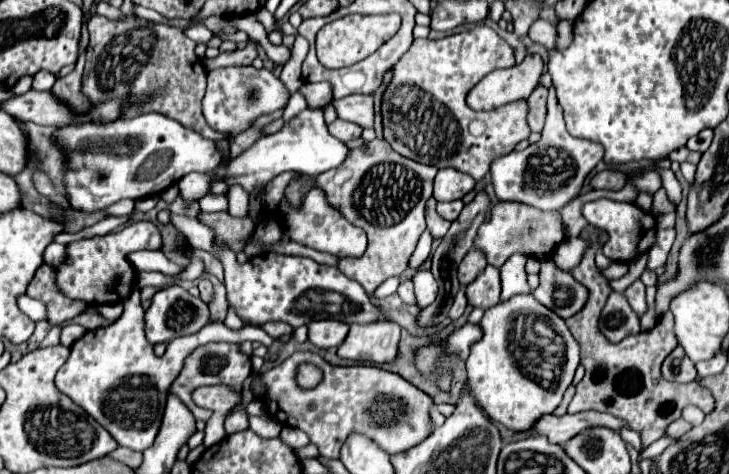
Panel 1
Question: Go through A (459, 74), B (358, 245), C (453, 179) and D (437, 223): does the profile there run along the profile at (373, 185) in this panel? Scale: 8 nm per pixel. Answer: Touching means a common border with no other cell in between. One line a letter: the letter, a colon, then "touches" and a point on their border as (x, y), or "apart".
A: touches (408, 157)
B: touches (339, 212)
C: touches (433, 182)
D: touches (424, 211)

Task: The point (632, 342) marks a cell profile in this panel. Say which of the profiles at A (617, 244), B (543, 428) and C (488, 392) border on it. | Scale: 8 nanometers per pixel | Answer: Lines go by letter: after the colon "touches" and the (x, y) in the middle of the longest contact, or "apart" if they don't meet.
A: touches (605, 234)
B: touches (600, 411)
C: touches (570, 331)

